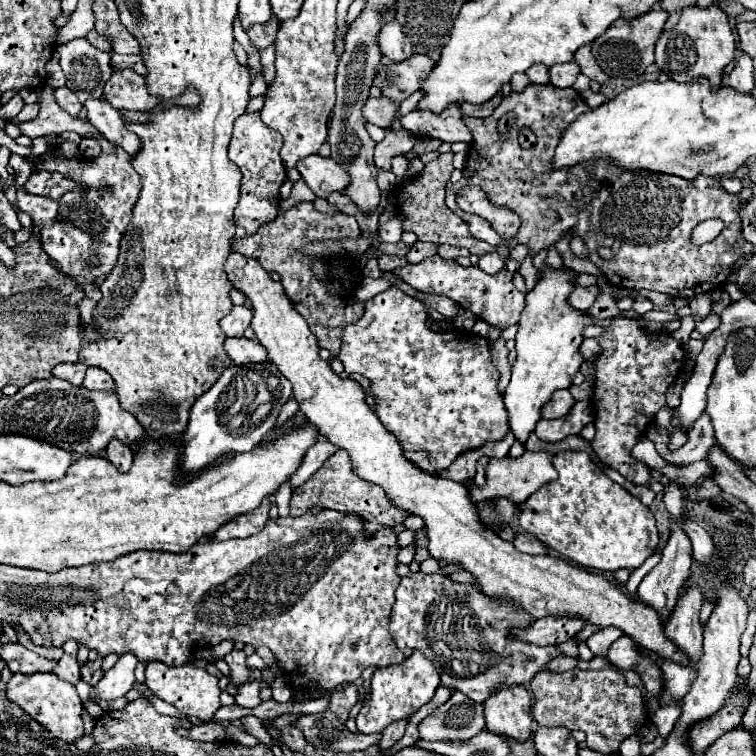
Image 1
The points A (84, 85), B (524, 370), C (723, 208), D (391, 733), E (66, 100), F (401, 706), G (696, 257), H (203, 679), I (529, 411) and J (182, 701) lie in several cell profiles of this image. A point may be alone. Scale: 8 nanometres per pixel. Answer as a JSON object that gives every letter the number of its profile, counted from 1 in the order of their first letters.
{"A":1,"B":2,"C":3,"D":4,"E":5,"F":6,"G":3,"H":7,"I":2,"J":7}

